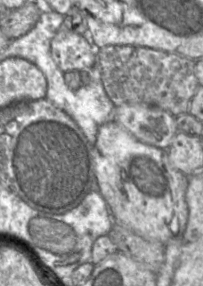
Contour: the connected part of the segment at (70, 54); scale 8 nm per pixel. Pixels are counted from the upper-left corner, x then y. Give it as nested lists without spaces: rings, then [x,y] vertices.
[[[61,28],[51,41],[51,55],[62,72],[89,69],[97,62],[97,54],[82,34]]]

